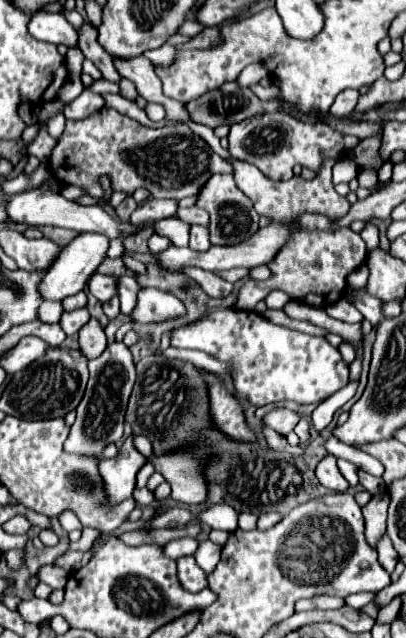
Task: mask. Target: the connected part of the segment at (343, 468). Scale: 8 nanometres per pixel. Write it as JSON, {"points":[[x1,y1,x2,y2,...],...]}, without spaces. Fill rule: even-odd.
{"points":[[337,460,337,466,339,466,339,472,343,474,343,478,349,482,351,488,355,488,359,484,359,478,357,478,357,466,347,462,347,460]]}

